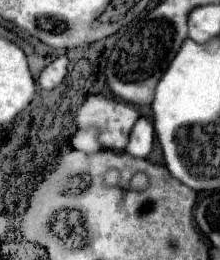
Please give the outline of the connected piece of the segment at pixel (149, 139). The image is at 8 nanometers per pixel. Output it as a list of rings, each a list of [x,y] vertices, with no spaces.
[[[140,117],[130,133],[130,143],[128,143],[128,153],[132,157],[148,157],[148,153],[152,151],[152,143],[154,143],[154,129],[150,119]]]

